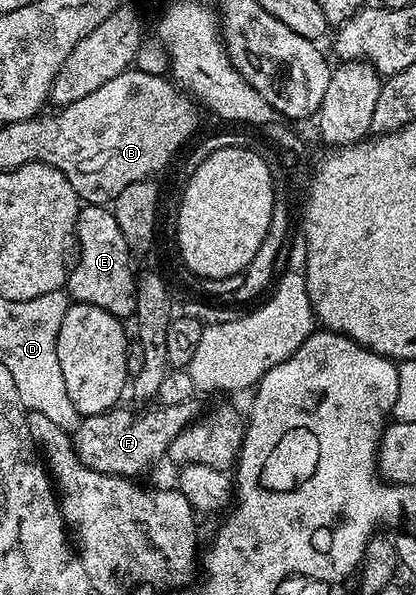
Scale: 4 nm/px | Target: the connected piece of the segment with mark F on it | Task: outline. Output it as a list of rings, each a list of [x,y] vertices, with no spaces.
[[[195,398],[185,400],[185,404],[156,405],[155,410],[144,414],[134,414],[131,410],[116,408],[100,414],[89,414],[73,432],[75,451],[81,460],[93,472],[136,476],[141,470],[147,470],[160,457],[166,455],[169,444],[185,432],[185,428],[201,416],[198,401]]]

